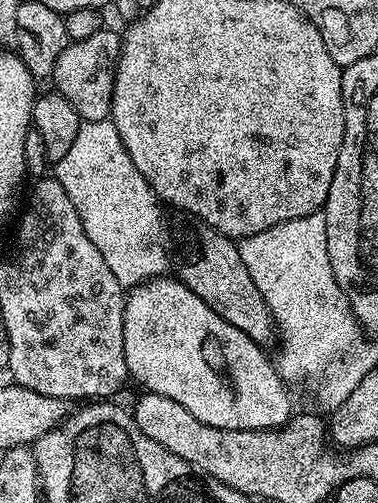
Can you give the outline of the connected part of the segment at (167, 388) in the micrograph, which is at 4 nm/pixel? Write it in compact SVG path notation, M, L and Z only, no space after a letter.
M170 275L151 277L150 280L143 281L141 285L133 286L125 294L125 298L124 359L130 377L133 380L138 380L143 385L141 388L145 392L165 395L166 398L173 399L176 403L180 403L180 407L184 407L184 411L190 412L197 421L204 423L208 427L220 427L221 429L280 429L290 420L292 416L290 393L286 390L285 383L282 382L283 374L279 372L276 365L276 370L274 370L273 363L262 354L265 353L263 346L256 344L252 339L248 339L248 335L244 335L244 331L240 331L240 327L232 327L232 323L220 319L220 315L216 315L216 311L212 311L212 307L208 307L208 303L204 303L204 299L200 299L200 295L192 292L183 281L177 280Z

